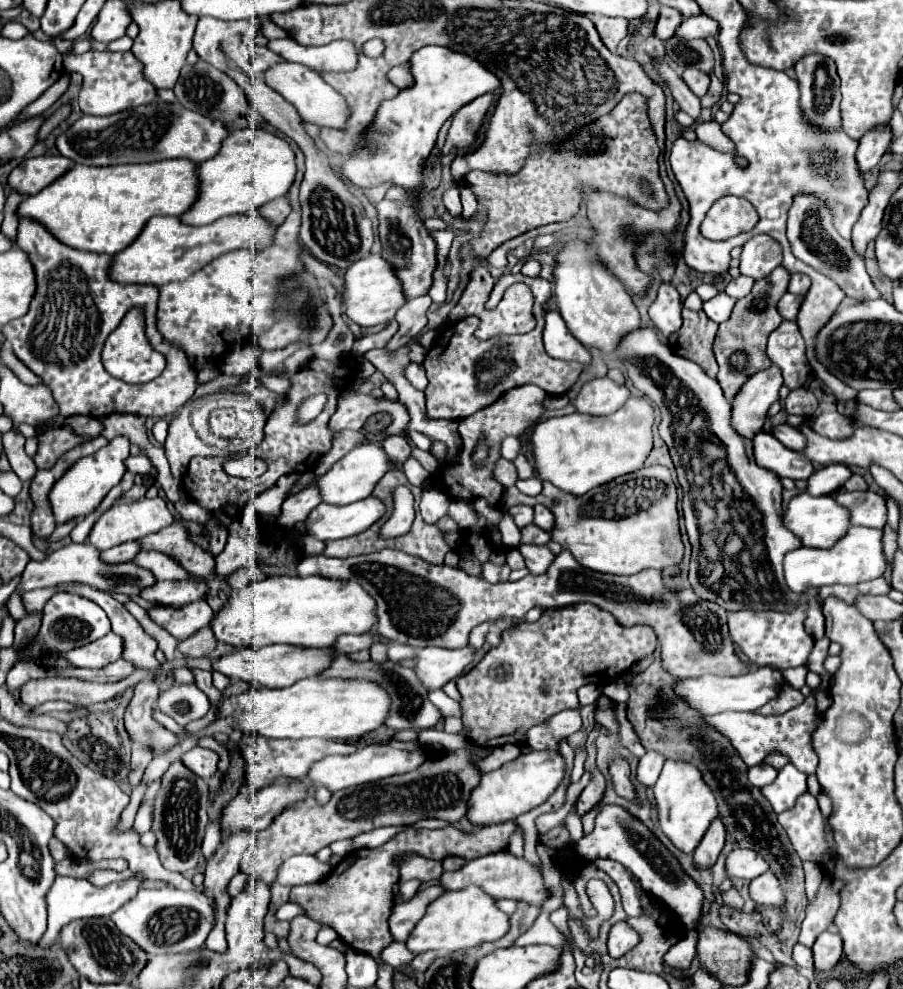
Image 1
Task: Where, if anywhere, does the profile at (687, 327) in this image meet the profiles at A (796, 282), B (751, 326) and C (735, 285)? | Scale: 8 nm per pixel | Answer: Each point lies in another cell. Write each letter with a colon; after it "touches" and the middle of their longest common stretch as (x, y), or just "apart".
A: apart
B: touches (713, 351)
C: apart

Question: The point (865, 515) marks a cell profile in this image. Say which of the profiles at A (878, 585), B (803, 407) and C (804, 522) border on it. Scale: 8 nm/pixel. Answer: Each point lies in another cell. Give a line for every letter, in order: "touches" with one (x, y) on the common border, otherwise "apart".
A: apart
B: apart
C: touches (844, 506)

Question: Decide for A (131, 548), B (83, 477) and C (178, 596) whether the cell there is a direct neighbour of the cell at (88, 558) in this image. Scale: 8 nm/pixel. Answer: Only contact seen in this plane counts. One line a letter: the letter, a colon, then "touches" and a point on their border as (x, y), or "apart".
A: touches (114, 562)
B: apart
C: touches (147, 587)

